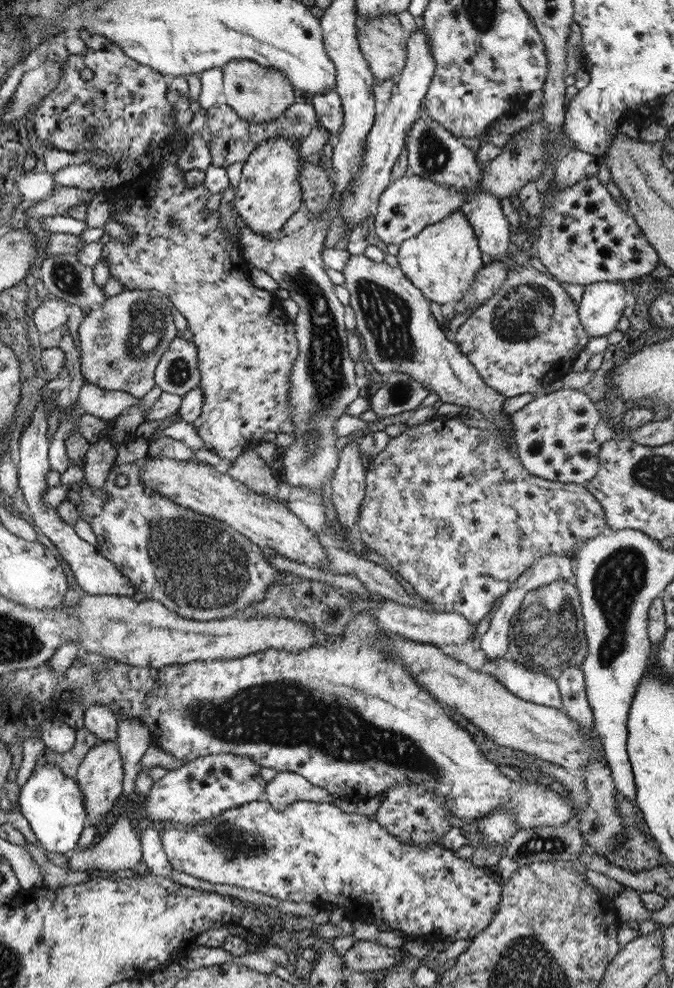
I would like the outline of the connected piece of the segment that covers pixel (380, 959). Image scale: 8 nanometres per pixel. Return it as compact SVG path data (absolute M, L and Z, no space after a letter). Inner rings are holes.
M367 940L351 944L344 954L344 966L349 970L370 972L385 970L404 957L400 948L389 948Z

